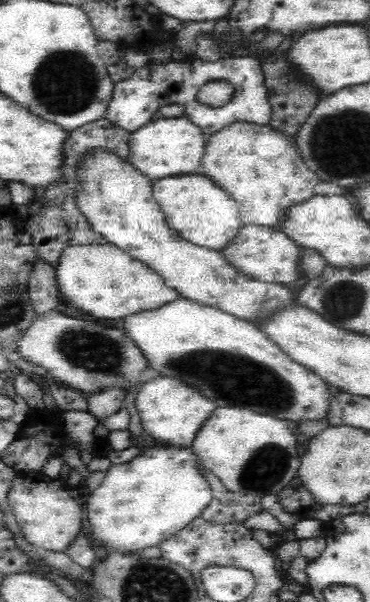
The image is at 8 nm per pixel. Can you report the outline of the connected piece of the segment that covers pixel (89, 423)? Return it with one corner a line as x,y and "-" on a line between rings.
66,411
63,413
62,420
64,427
78,441
80,457
84,465
89,465
93,457
93,431
97,427
97,419
93,414
82,411

